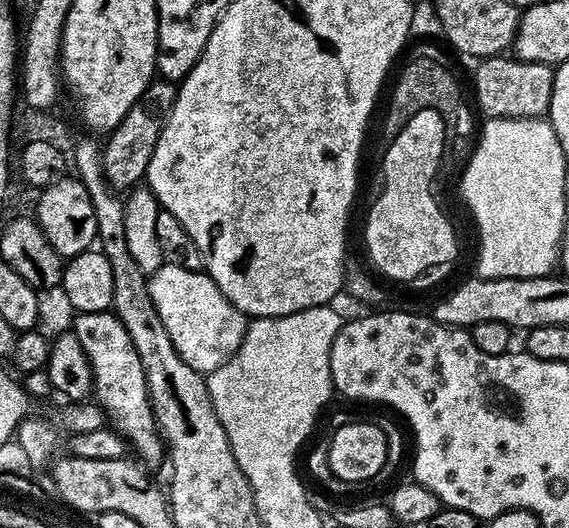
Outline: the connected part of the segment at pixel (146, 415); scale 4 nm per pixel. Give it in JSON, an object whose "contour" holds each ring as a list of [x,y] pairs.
{"contour":[[[81,312],[75,317],[74,331],[82,350],[85,351],[89,366],[92,368],[92,386],[94,399],[100,403],[102,411],[108,415],[107,423],[111,425],[124,438],[125,441],[137,452],[145,465],[153,466],[166,456],[166,444],[156,422],[156,415],[152,412],[152,399],[148,394],[148,375],[144,373],[142,358],[138,358],[138,350],[134,342],[130,342],[130,334],[126,334],[126,326],[117,318],[115,312]]]}

